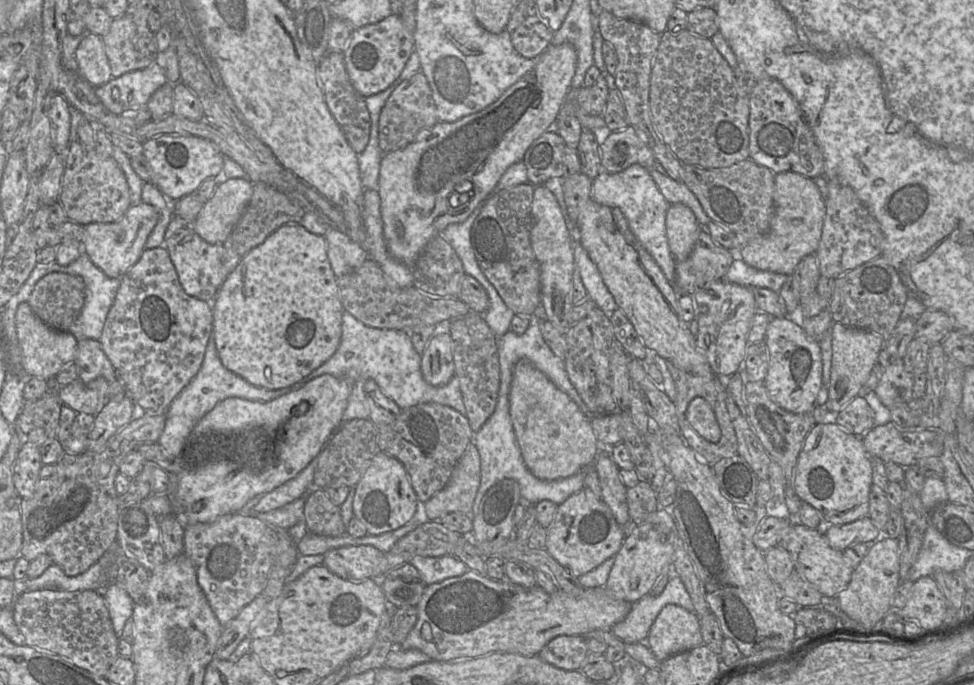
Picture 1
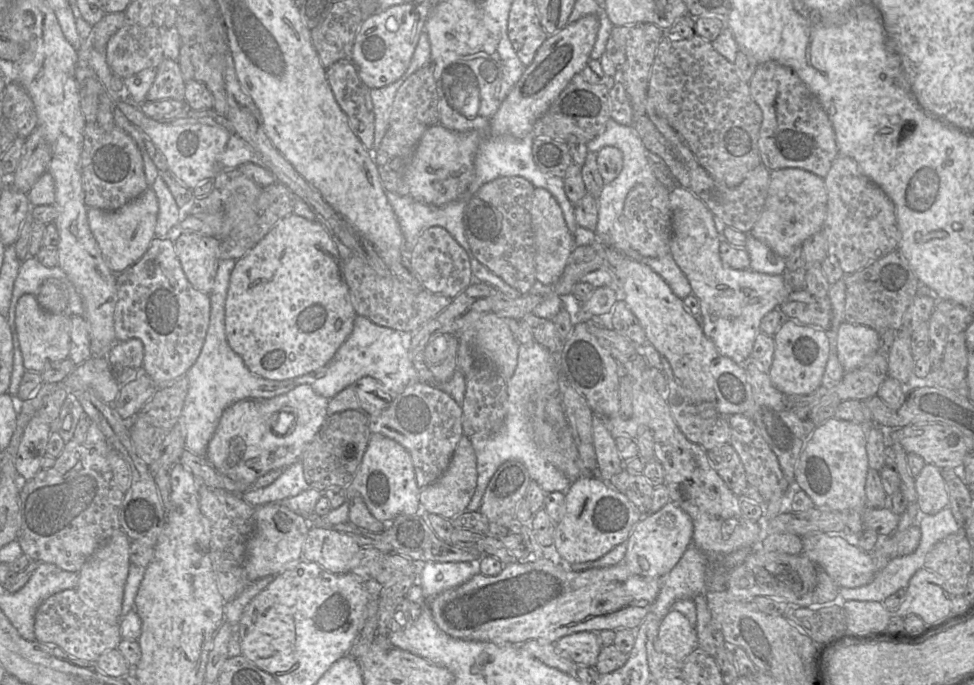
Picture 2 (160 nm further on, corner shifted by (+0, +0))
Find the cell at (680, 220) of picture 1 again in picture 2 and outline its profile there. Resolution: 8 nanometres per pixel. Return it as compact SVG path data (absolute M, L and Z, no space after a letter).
M675 186L670 191L669 203L672 222L670 253L686 276L692 294L698 299L702 330L721 356L741 364L750 357L763 317L778 309L792 290L782 275L734 270L725 266L720 258L722 239L716 230L714 215L689 190Z

